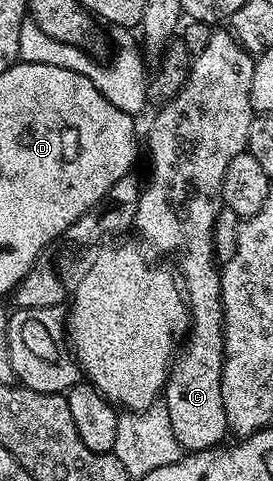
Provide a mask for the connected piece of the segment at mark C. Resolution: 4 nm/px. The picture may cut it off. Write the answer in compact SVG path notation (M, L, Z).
M224 29L212 30L208 44L205 49L201 49L201 53L194 56L191 61L191 71L187 74L187 81L181 93L177 93L175 99L171 99L158 108L159 111L155 115L155 120L151 123L151 128L147 131L147 139L145 135L145 147L151 150L151 176L148 177L147 183L142 184L141 194L139 196L139 204L137 205L137 217L135 218L134 230L139 231L138 238L152 252L160 251L163 255L168 255L172 259L174 270L177 272L178 278L181 280L181 286L185 292L187 300L187 309L189 312L189 330L185 336L185 342L182 344L181 350L176 354L171 371L167 375L167 385L165 388L165 406L169 415L169 422L172 425L173 434L180 443L184 452L190 453L193 451L204 451L210 447L218 447L224 442L223 438L228 438L229 428L227 426L227 418L225 417L225 405L221 399L221 379L223 377L223 362L225 361L225 337L223 336L223 298L221 297L221 283L223 277L221 274L220 264L215 257L215 242L213 241L213 229L220 211L223 210L225 204L223 201L223 182L225 181L225 169L229 169L229 163L233 161L233 157L237 157L242 151L247 150L247 138L249 137L250 123L253 118L253 108L251 105L251 86L253 85L253 69L255 68L256 56L246 51L235 39L230 30Z

